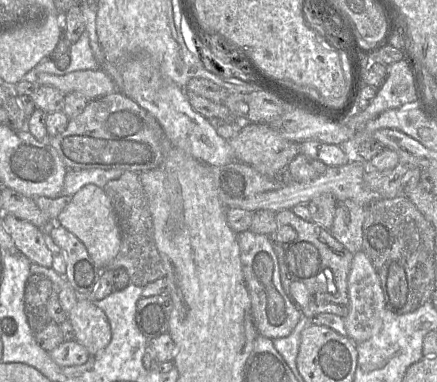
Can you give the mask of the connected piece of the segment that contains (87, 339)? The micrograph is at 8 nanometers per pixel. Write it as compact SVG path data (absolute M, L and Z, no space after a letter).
M79 298L68 313L75 340L89 354L95 355L105 349L111 341L111 327L103 310L89 298Z

